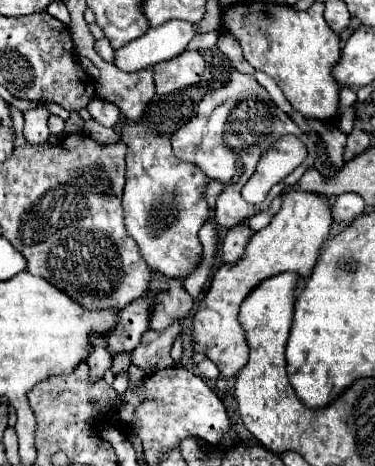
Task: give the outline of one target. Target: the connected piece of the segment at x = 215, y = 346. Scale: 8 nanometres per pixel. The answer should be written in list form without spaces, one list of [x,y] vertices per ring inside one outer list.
[[[291,191],[285,195],[280,210],[265,229],[254,233],[247,244],[245,255],[237,263],[223,265],[217,269],[211,287],[193,317],[191,329],[195,337],[195,351],[205,351],[207,357],[219,367],[223,377],[233,377],[247,363],[249,347],[245,331],[239,323],[241,301],[257,283],[271,275],[297,271],[301,279],[305,279],[315,267],[319,249],[327,241],[331,225],[333,225],[333,199],[329,195]]]

